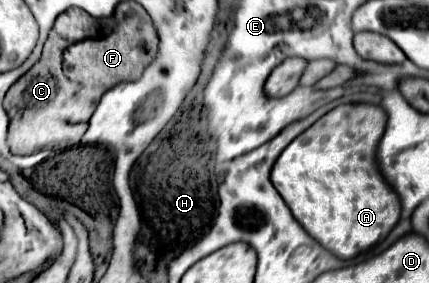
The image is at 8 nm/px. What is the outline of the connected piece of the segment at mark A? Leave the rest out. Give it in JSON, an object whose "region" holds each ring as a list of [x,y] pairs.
{"region":[[[343,104],[327,112],[319,118],[311,128],[299,134],[277,158],[271,170],[271,182],[275,190],[281,194],[285,204],[289,206],[295,220],[313,236],[323,248],[333,252],[343,260],[351,260],[357,254],[369,250],[373,244],[387,238],[393,226],[399,222],[401,204],[397,194],[385,186],[381,174],[377,174],[377,166],[373,162],[373,154],[377,142],[381,138],[381,130],[385,130],[385,112],[373,104]]]}

